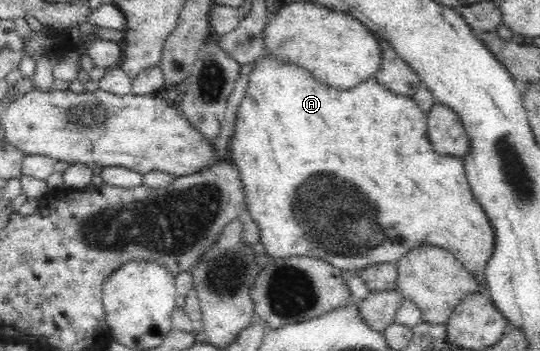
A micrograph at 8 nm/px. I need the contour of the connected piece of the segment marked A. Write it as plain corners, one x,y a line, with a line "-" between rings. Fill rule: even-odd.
264,47
263,53
253,62
246,78
246,90
237,107
236,117
233,122
234,131
231,135
230,152
232,161
239,167
245,192
247,210
252,213
252,219
260,228
260,242
266,245
266,253
281,259
290,257
310,257
323,260
341,270
356,271
371,264
397,262
399,258
410,252
418,244
434,244
452,252
454,257
464,263
464,268
476,275
480,281
480,288
485,291
485,276
483,270
486,261
492,256
494,250
494,231
480,204
473,198
470,191
463,159
457,156
438,154
427,137
426,115
412,97
392,92
378,83
375,77
363,80
354,88
340,90
326,83
320,83
310,70
290,63
280,57
274,57

